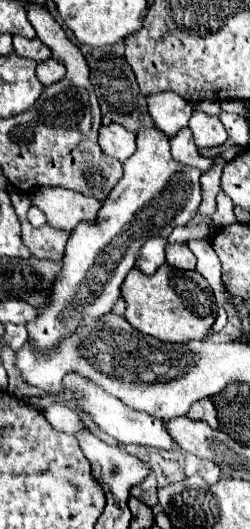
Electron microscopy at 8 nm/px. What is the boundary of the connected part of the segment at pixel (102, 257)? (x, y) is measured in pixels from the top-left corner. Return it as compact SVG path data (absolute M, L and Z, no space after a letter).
M140 127L136 151L124 163L124 175L102 203L94 225L80 223L66 245L62 271L56 277L46 307L36 321L28 323L32 345L40 351L50 349L62 337L80 327L80 317L102 317L120 299L120 285L134 267L138 249L150 237L168 237L176 225L188 225L202 201L200 171L182 165L170 155L170 137L154 127Z

